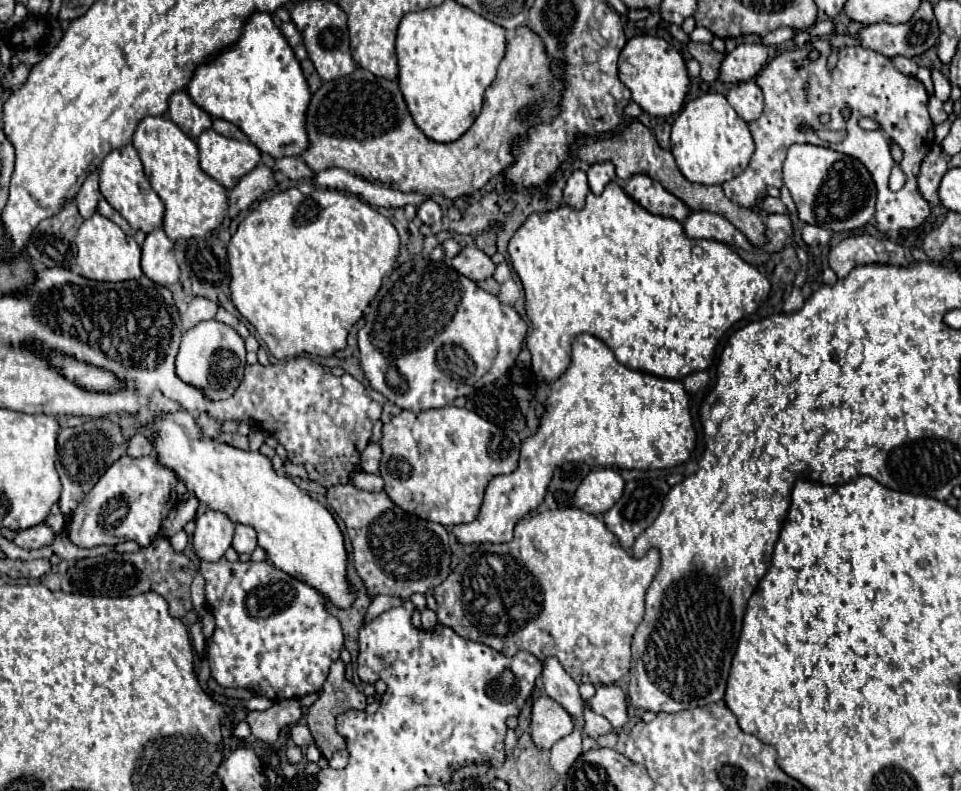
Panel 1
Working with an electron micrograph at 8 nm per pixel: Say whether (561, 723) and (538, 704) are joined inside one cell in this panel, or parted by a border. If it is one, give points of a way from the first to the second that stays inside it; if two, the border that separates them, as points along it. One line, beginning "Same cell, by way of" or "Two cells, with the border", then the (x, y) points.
Same cell, by way of (547, 719)

